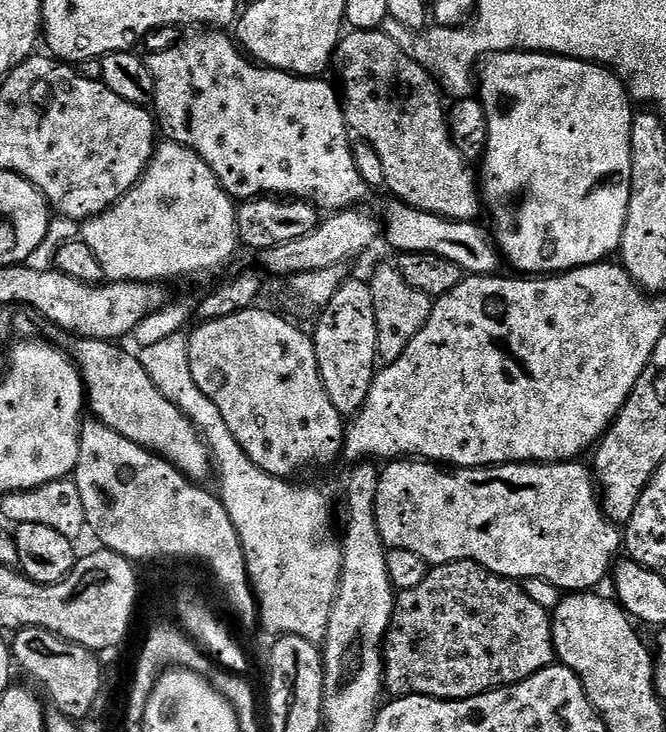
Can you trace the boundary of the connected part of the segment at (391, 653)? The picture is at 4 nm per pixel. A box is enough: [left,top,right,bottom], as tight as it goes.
[384,560,556,700]

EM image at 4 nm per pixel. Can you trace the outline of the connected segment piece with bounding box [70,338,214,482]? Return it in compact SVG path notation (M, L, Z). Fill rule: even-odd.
M76 338L73 341L70 355L84 380L86 404L91 415L118 434L130 438L130 442L163 456L189 480L204 482L214 464L200 429L160 393L158 386L154 386L150 374L142 370L139 355L132 353L131 356L126 349L120 348L124 346L111 340Z

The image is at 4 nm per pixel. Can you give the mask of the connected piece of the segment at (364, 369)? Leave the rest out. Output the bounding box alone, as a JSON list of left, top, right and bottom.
[314,278,378,418]

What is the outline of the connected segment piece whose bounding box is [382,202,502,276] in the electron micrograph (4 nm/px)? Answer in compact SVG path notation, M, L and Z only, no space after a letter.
M392 202L392 205L389 206L388 209L385 210L384 216L382 212L382 228L386 233L386 240L388 236L388 244L392 248L397 248L397 253L407 254L410 252L421 252L422 254L430 254L431 256L437 256L438 258L446 258L450 262L454 262L454 266L458 266L463 270L465 274L471 274L473 276L491 276L493 274L499 273L501 271L500 264L502 268L502 256L498 251L497 245L494 243L493 237L491 235L488 236L483 232L482 229L479 228L479 223L473 222L471 220L448 220L444 216L435 216L434 214L430 214L429 212L423 212L422 210L418 210L417 208L410 208L406 204L401 204L399 202Z

